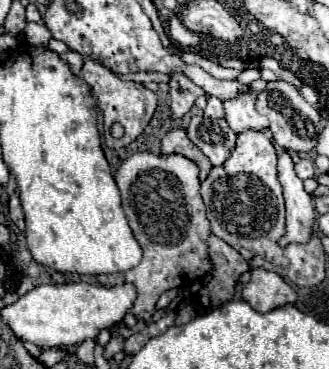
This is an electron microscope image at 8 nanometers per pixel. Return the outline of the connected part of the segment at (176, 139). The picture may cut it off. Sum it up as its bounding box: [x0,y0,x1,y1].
[162,128,212,182]

